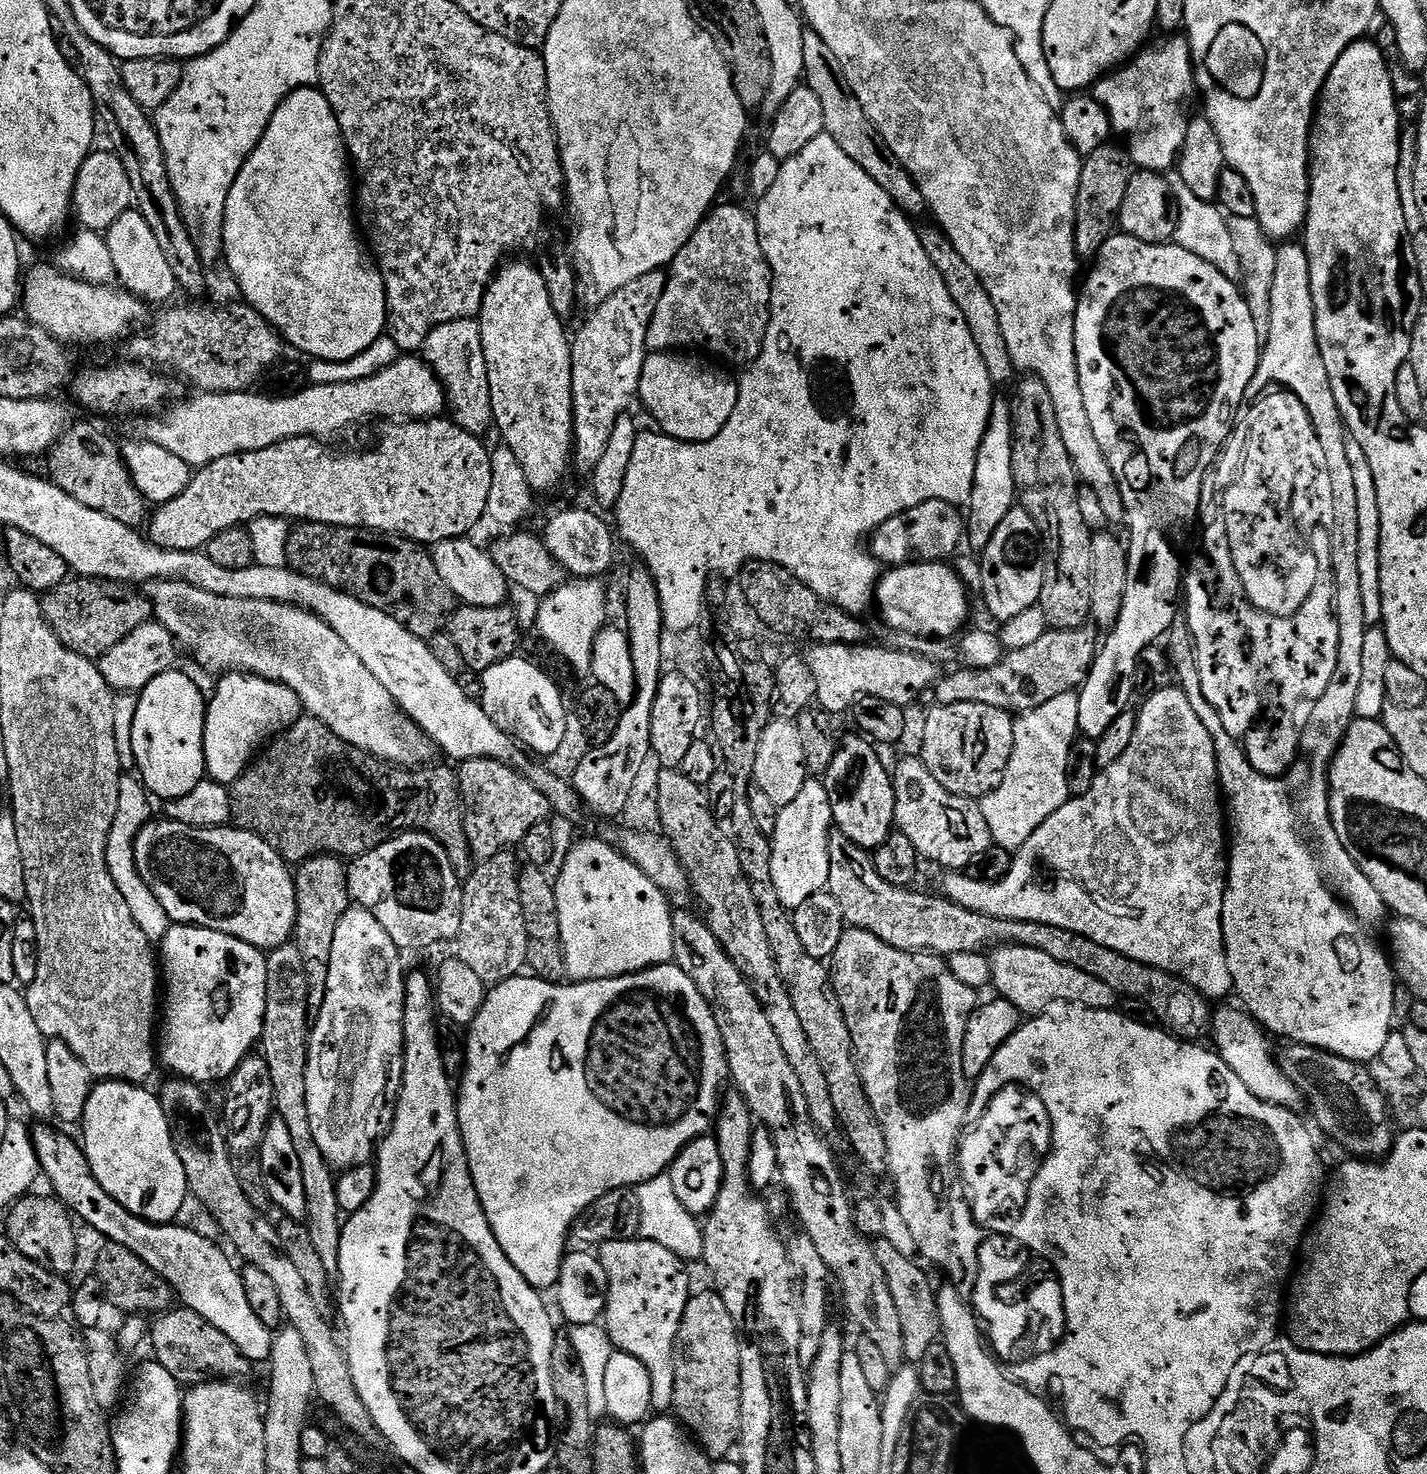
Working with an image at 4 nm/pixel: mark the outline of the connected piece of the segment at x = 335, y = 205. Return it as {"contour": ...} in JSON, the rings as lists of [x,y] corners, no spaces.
{"contour":[[[319,87],[299,88],[281,102],[278,110],[274,110],[274,118],[270,118],[263,138],[258,142],[258,146],[254,146],[250,158],[246,158],[238,178],[234,178],[234,186],[230,186],[230,198],[226,198],[224,211],[223,245],[223,259],[228,262],[228,268],[232,271],[241,294],[244,295],[241,296],[243,303],[258,310],[258,314],[262,314],[262,318],[266,318],[266,322],[270,322],[270,326],[275,328],[287,343],[289,340],[298,351],[305,352],[308,358],[349,360],[362,354],[362,350],[374,346],[377,338],[385,335],[388,326],[388,303],[384,279],[371,251],[366,250],[357,217],[354,215],[354,176],[350,171],[350,157],[348,149],[344,147],[344,136],[340,133],[338,118]]]}

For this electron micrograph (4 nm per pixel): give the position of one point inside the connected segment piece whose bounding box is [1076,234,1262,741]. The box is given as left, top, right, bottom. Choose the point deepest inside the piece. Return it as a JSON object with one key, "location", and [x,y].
{"location":[1166,349]}

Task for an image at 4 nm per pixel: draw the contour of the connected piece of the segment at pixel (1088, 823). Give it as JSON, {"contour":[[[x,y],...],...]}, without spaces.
{"contour":[[[1183,687],[1160,688],[1147,697],[1148,700],[1138,708],[1137,728],[1130,741],[1130,746],[1123,751],[1113,765],[1099,769],[1094,778],[1094,786],[1084,796],[1073,796],[1061,808],[1054,810],[1034,834],[1021,848],[1014,853],[1012,865],[1008,873],[1000,880],[976,880],[967,871],[948,870],[943,873],[939,891],[945,900],[954,902],[966,910],[981,912],[994,918],[1010,918],[1022,922],[1046,922],[1046,926],[1062,926],[1062,930],[1074,930],[1074,934],[1082,934],[1090,938],[1090,942],[1098,942],[1098,946],[1106,946],[1110,950],[1118,950],[1118,954],[1126,954],[1126,958],[1134,958],[1134,962],[1142,962],[1146,966],[1154,966],[1158,970],[1166,970],[1187,984],[1199,990],[1209,1001],[1215,1002],[1223,996],[1232,996],[1232,975],[1230,962],[1226,958],[1224,931],[1222,930],[1222,902],[1224,892],[1228,889],[1228,844],[1226,843],[1226,804],[1222,799],[1218,762],[1214,750],[1214,738],[1210,738],[1210,730],[1202,726],[1202,718],[1190,706],[1188,696]]]}

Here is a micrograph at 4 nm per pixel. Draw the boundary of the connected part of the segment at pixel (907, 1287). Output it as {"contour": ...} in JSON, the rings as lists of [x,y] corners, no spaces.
{"contour":[[[880,1238],[875,1241],[876,1257],[882,1262],[882,1274],[886,1276],[886,1286],[890,1286],[890,1295],[894,1298],[894,1306],[898,1306],[898,1319],[902,1321],[902,1344],[904,1359],[918,1362],[926,1355],[926,1350],[941,1339],[940,1315],[936,1301],[937,1289],[932,1288],[932,1280],[919,1268],[913,1257],[900,1253],[895,1246],[890,1246]]]}

